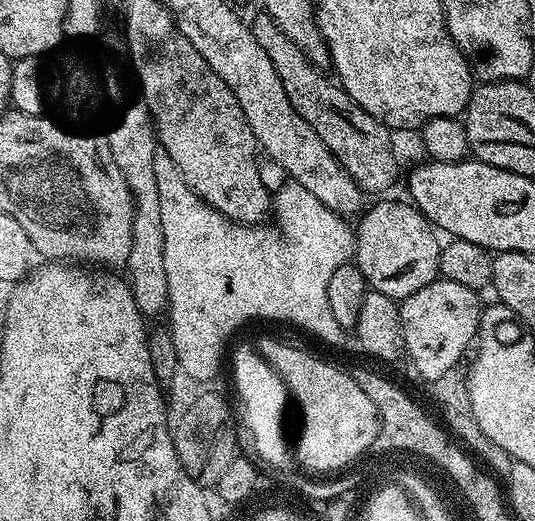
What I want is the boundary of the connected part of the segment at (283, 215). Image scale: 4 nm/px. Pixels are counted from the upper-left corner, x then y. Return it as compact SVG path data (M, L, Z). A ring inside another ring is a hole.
M157 148L154 155L154 179L158 183L158 207L162 210L162 243L166 255L166 315L172 319L170 332L183 376L193 377L196 381L210 380L220 369L228 336L239 325L255 317L265 317L268 321L289 321L328 345L343 343L346 331L330 311L326 287L334 271L349 264L356 256L356 234L345 218L330 211L330 207L306 191L306 187L288 179L274 193L276 229L271 229L268 223L241 225L207 205L186 183L182 171L178 171L178 163L174 163L174 159L170 159L162 148Z

